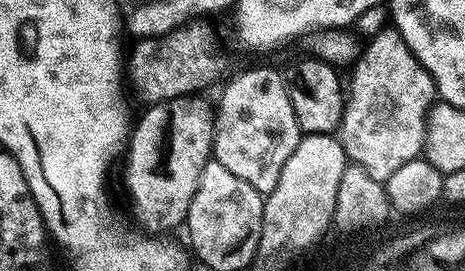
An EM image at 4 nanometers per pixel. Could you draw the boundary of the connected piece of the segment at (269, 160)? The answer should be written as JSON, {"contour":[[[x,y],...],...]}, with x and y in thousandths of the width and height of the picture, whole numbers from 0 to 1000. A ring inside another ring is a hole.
{"contour":[[[557,240],[551,247],[551,255],[531,255],[525,262],[525,269],[514,269],[508,277],[505,288],[499,292],[497,303],[490,306],[488,317],[480,328],[480,347],[471,358],[471,387],[467,373],[467,399],[460,406],[458,417],[458,472],[462,480],[462,531],[458,539],[458,590],[467,601],[475,601],[475,616],[484,616],[484,631],[497,635],[501,646],[510,646],[510,661],[527,661],[527,675],[535,675],[535,690],[544,690],[551,697],[553,708],[561,716],[576,716],[587,705],[587,690],[596,690],[596,661],[604,661],[604,616],[613,616],[613,587],[622,587],[622,572],[630,572],[630,557],[639,542],[639,528],[643,524],[645,502],[647,502],[647,480],[643,472],[643,458],[639,454],[639,424],[630,424],[630,380],[622,380],[622,336],[617,332],[617,310],[609,303],[609,273],[602,266],[602,258],[596,251],[581,255],[574,240]]]}

